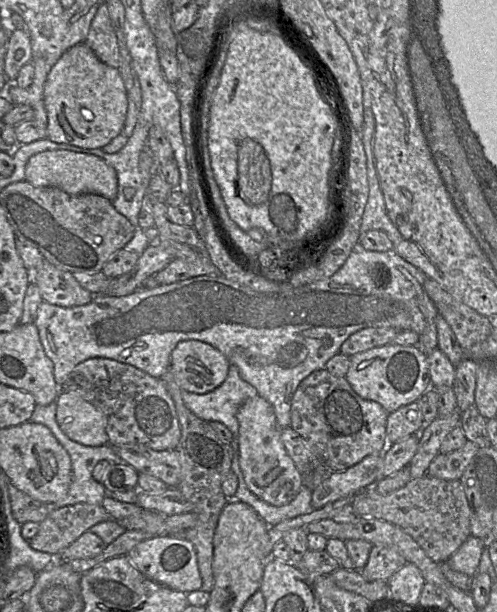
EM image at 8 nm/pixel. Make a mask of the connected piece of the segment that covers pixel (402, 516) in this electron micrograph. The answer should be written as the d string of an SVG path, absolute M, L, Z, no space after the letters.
M424 475L384 495L368 488L353 496L351 506L362 518L375 518L400 527L439 564L447 562L471 535L470 507L460 480L446 481Z

